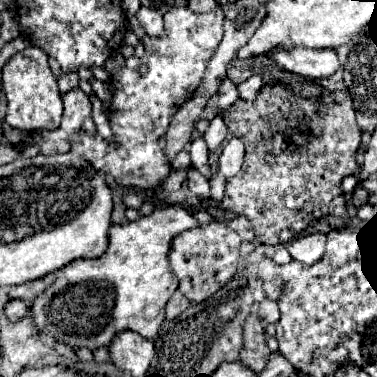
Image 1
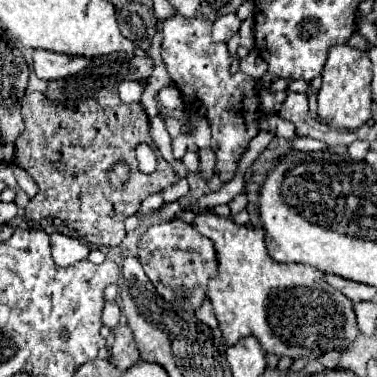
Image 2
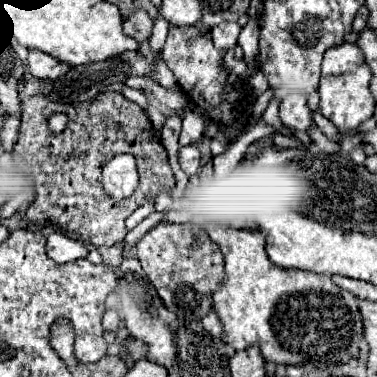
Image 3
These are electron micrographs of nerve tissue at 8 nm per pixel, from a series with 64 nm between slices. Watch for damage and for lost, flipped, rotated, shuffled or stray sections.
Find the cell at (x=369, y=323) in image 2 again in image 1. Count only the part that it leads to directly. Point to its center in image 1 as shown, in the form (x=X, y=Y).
(x=13, y=311)

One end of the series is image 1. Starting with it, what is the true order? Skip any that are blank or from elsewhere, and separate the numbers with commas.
1, 2, 3

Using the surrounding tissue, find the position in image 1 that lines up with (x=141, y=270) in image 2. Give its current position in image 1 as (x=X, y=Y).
(x=235, y=270)

